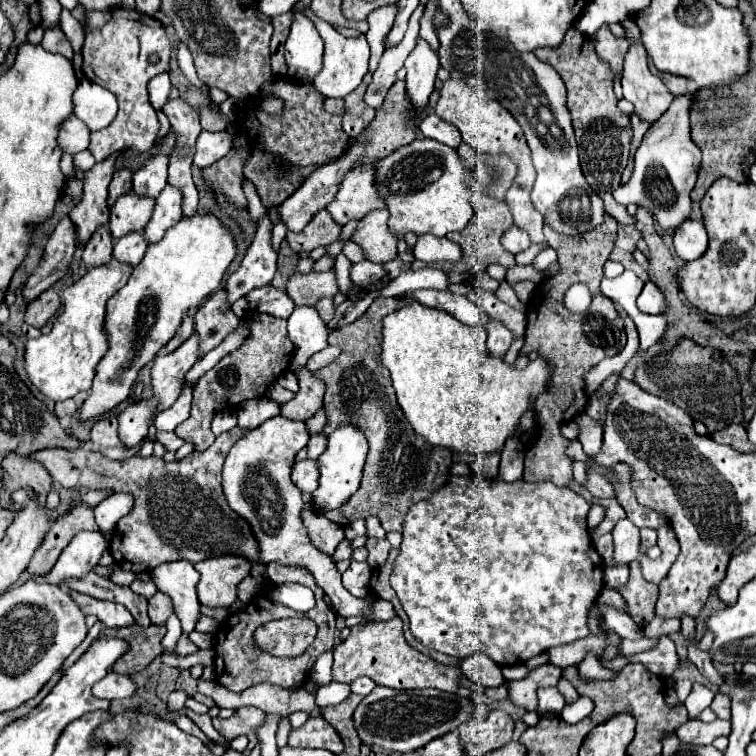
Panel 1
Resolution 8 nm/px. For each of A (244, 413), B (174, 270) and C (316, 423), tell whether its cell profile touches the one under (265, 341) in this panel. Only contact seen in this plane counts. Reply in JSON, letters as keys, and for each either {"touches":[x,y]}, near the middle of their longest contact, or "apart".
{"A":{"touches":[248,400]},"B":"apart","C":"apart"}

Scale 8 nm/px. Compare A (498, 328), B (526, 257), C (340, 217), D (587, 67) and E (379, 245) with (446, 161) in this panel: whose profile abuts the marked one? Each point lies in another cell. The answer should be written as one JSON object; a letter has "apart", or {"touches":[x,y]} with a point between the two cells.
{"A":"apart","B":"apart","C":{"touches":[376,189]},"D":"apart","E":{"touches":[387,224]}}

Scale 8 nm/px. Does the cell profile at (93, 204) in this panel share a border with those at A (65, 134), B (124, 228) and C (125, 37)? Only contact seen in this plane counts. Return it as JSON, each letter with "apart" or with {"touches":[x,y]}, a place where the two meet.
{"A":"apart","B":{"touches":[108,216]},"C":{"touches":[109,156]}}

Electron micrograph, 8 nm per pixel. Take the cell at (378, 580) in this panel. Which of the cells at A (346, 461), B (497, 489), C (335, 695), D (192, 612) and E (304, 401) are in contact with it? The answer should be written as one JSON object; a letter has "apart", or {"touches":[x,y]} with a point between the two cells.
{"A":"apart","B":{"touches":[399,599]},"C":"apart","D":"apart","E":"apart"}

